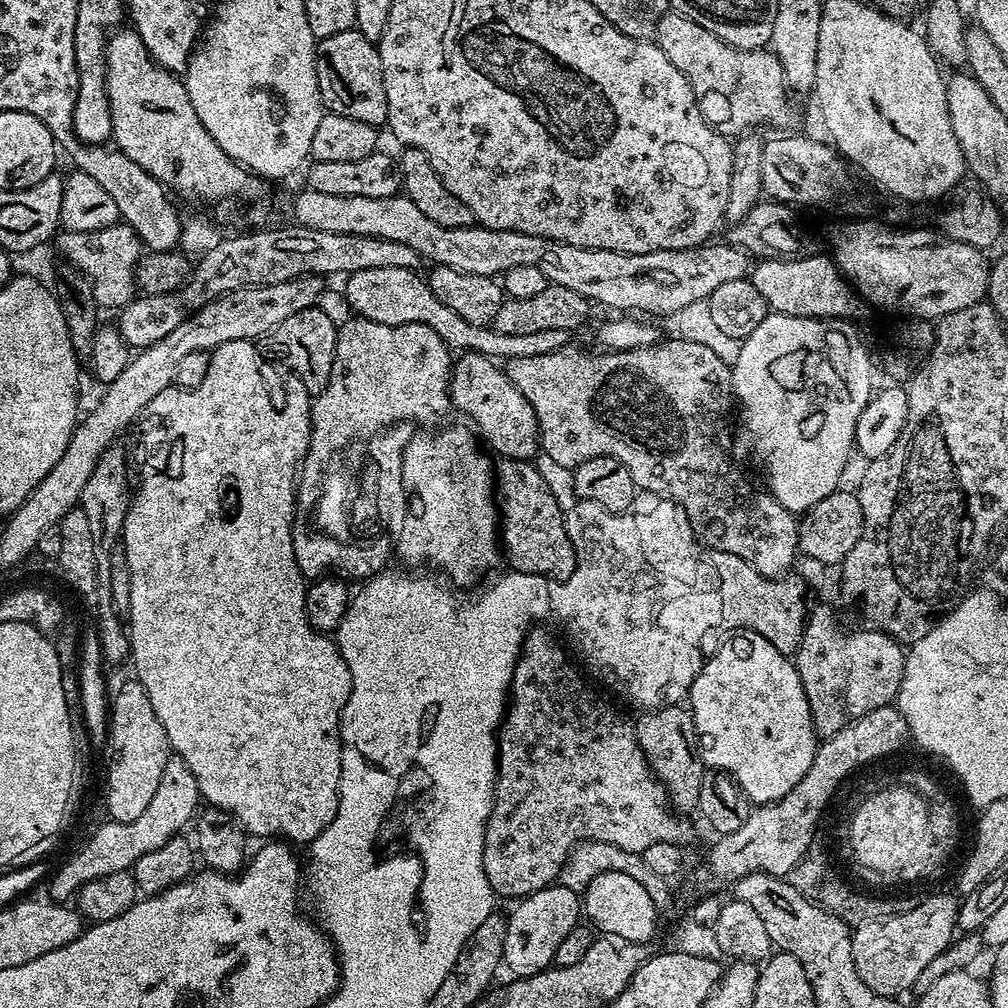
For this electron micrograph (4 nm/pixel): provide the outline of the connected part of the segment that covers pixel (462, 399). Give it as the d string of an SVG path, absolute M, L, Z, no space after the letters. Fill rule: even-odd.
M467 352L455 359L449 381L449 399L455 409L457 407L472 420L471 425L477 430L479 439L486 444L488 440L487 447L497 457L500 455L504 460L535 461L541 447L540 423L534 406L526 402L522 390L513 386L507 371L491 356Z

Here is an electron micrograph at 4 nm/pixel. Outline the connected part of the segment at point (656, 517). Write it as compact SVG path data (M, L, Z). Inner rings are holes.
M640 492L624 512L611 512L600 506L598 502L578 500L574 508L566 513L564 525L566 534L576 551L576 568L565 580L549 583L551 615L560 619L565 634L572 639L577 654L584 659L583 667L585 669L588 667L610 691L617 692L622 699L629 700L632 704L637 704L640 710L655 710L679 705L683 701L680 699L683 696L685 699L691 693L694 678L700 672L702 663L700 647L704 644L704 635L711 628L721 627L722 624L722 594L720 593L718 568L713 561L711 564L700 553L702 545L696 539L695 532L692 531L686 510L680 504L674 503L668 496L659 496L653 492Z

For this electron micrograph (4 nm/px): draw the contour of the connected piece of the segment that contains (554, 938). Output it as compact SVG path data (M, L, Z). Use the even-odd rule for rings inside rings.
M549 886L523 897L512 913L507 913L504 926L504 958L506 968L516 978L533 976L553 967L554 950L582 920L582 900L574 891L563 886Z

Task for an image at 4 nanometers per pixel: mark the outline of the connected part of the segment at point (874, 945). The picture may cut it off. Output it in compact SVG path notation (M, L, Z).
M928 896L924 901L913 903L910 910L899 912L893 916L880 916L877 920L868 920L864 924L855 925L852 933L852 949L854 950L854 966L866 986L883 996L899 997L899 992L907 993L911 989L918 974L929 965L938 954L948 948L957 935L956 914L958 900L952 896Z

